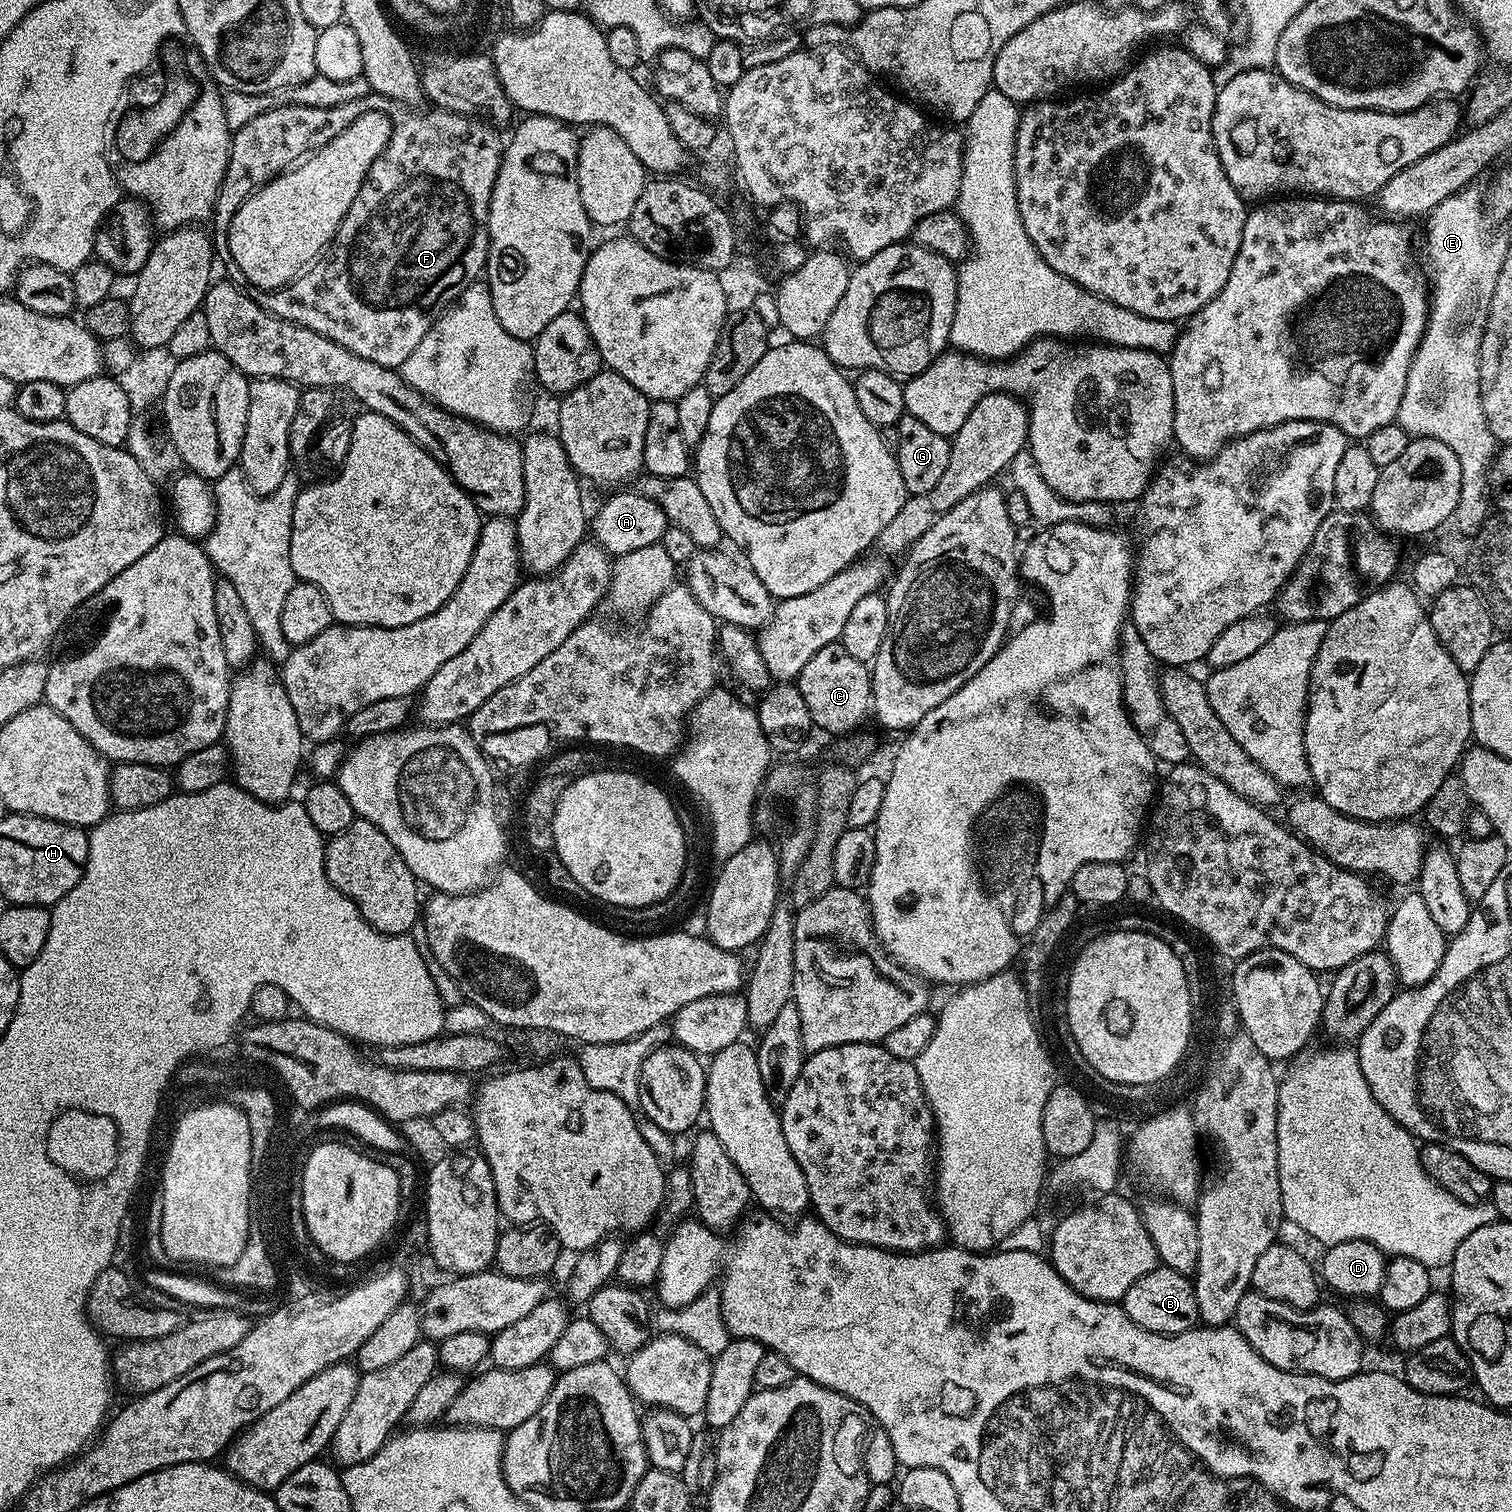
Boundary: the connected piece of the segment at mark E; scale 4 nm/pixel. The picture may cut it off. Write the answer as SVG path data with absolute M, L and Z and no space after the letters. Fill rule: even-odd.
M1469 186L1464 191L1459 192L1457 196L1446 198L1446 202L1442 202L1433 212L1429 212L1426 217L1428 225L1424 228L1424 256L1422 252L1422 260L1426 265L1427 275L1430 277L1430 307L1428 309L1428 327L1424 330L1424 336L1420 339L1420 344L1416 348L1416 353L1412 359L1410 366L1410 374L1406 378L1406 390L1402 394L1402 406L1398 422L1408 431L1409 437L1415 438L1425 436L1426 438L1438 438L1438 442L1446 442L1446 446L1450 446L1450 450L1454 450L1454 454L1458 454L1458 463L1462 466L1462 490L1458 498L1458 506L1454 513L1454 525L1465 538L1471 538L1476 535L1485 520L1489 519L1488 500L1490 504L1490 473L1492 471L1492 461L1496 459L1498 451L1498 442L1494 438L1494 434L1490 430L1490 426L1486 422L1486 414L1482 410L1482 398L1480 397L1480 339L1484 333L1484 320L1488 317L1488 307L1492 301L1494 294L1494 286L1498 282L1498 274L1502 270L1502 262L1506 250L1510 247L1510 240L1504 236L1496 236L1492 240L1492 228L1489 217L1486 215L1486 204L1476 193L1475 187Z

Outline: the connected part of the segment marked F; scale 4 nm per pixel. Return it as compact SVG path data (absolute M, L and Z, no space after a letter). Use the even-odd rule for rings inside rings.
M368 94L369 110L387 110L388 117L392 120L392 137L390 142L384 147L384 153L377 158L374 166L368 172L368 177L364 179L364 185L360 188L358 198L350 206L346 218L338 226L336 239L328 245L323 256L301 276L297 276L290 284L283 288L273 288L265 290L262 288L252 288L250 295L258 306L262 306L270 314L278 318L288 320L291 324L306 326L318 334L322 334L331 340L337 340L342 346L346 346L358 358L370 358L370 362L378 362L378 366L399 369L414 354L414 346L426 338L428 329L434 323L434 313L436 307L453 294L459 293L477 279L476 276L485 271L488 263L488 215L490 214L490 198L494 190L494 182L498 178L500 169L500 157L502 155L502 136L500 136L493 125L474 116L463 116L457 112L445 112L443 108L433 107L432 112L416 112L415 107L406 104L394 103L390 98ZM384 208L398 210L398 214L384 214Z

